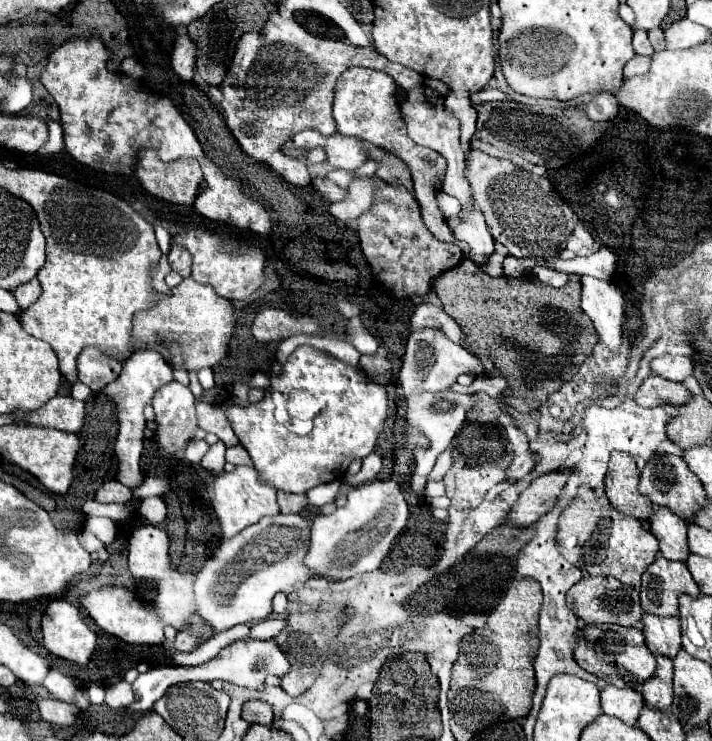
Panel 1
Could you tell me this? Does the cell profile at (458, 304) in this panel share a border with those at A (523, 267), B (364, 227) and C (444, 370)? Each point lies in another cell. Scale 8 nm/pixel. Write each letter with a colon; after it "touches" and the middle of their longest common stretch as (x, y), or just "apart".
A: touches (517, 276)
B: touches (443, 271)
C: touches (474, 356)

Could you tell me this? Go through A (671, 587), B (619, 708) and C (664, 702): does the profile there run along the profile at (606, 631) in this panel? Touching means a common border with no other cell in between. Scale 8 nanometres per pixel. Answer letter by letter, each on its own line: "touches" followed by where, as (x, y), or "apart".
A: apart
B: touches (621, 686)
C: touches (653, 672)

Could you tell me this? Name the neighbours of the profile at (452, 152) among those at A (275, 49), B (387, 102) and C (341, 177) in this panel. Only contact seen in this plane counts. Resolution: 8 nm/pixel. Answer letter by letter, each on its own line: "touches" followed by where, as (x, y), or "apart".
A: touches (415, 87)
B: touches (422, 145)
C: apart

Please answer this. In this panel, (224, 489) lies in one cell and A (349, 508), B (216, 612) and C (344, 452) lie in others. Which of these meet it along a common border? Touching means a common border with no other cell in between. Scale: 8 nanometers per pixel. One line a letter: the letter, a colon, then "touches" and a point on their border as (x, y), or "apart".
A: apart
B: touches (250, 525)
C: touches (260, 479)

